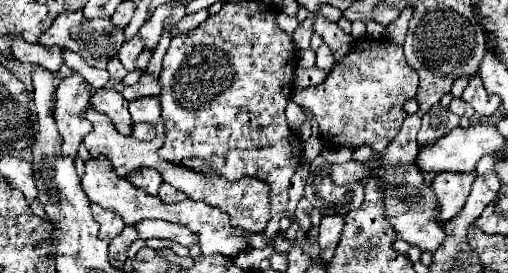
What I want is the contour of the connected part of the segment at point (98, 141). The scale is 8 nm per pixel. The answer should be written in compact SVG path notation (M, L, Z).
M87 109L87 119L93 129L85 137L85 147L93 157L95 153L109 157L119 177L127 177L135 169L143 169L147 157L157 157L157 147L153 141L137 141L135 137L117 133L107 115Z

